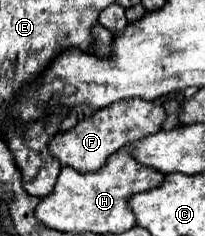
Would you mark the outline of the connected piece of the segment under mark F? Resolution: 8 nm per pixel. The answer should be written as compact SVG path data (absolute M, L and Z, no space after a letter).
M139 98L117 102L117 104L111 104L107 108L97 110L89 120L81 120L75 128L71 128L67 132L57 132L49 140L47 148L61 162L61 166L71 166L79 172L85 172L85 170L95 172L121 146L125 146L129 142L143 140L145 136L159 132L165 118L167 118L167 112L159 104L145 102L145 100L139 100Z

